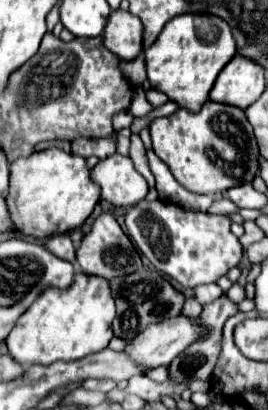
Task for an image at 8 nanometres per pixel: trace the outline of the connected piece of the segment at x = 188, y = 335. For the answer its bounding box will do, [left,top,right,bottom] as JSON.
[124,316,200,372]

